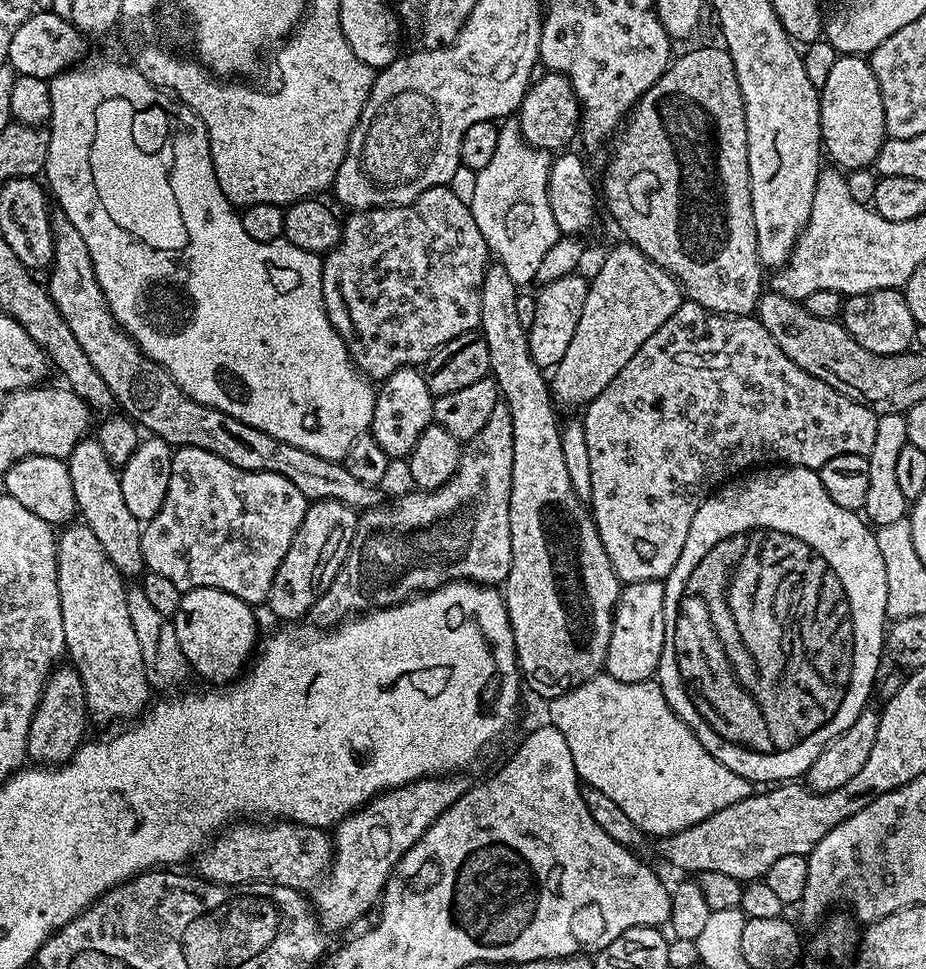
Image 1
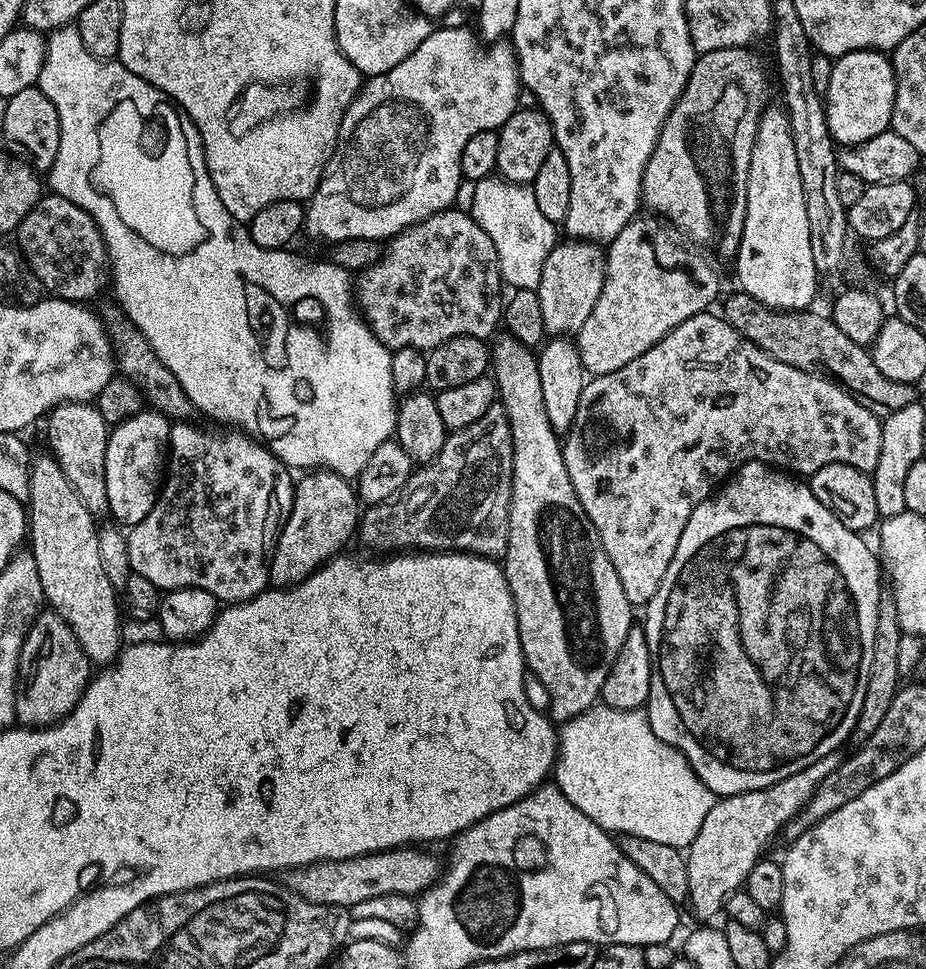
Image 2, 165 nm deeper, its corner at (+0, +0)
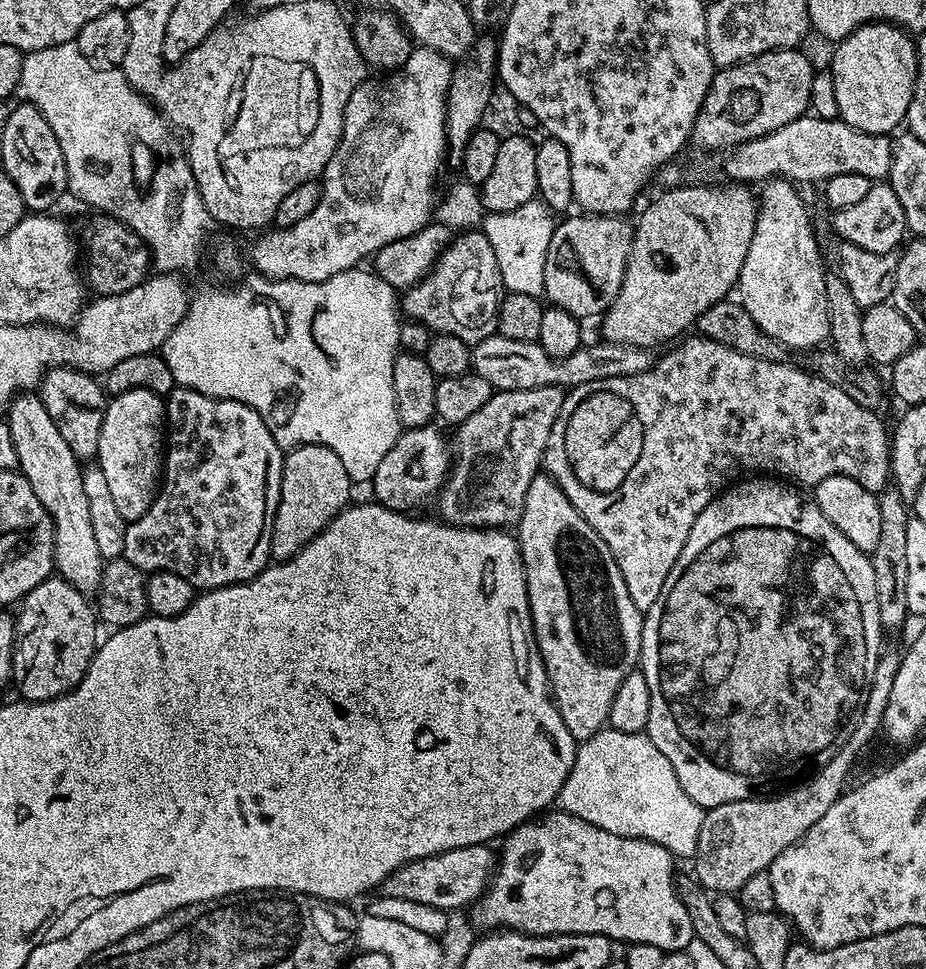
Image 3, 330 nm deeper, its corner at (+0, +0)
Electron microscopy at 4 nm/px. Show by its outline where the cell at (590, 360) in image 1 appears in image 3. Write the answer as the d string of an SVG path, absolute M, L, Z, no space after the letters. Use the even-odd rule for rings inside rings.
M701 182L695 186L681 186L661 191L661 196L645 210L637 221L635 237L633 240L632 252L629 255L628 264L625 266L624 277L617 296L613 299L606 311L606 328L610 331L611 338L615 345L632 345L647 350L654 349L655 344L663 340L672 340L679 332L691 329L696 319L703 314L710 306L719 304L721 300L729 295L728 291L737 287L737 280L742 270L742 262L746 262L746 254L750 250L750 240L754 238L754 230L758 219L758 196L751 192L749 185L744 182L723 182L724 184L712 184L713 182Z

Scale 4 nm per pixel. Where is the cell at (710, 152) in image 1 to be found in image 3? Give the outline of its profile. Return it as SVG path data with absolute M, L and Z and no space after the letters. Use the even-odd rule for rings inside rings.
M778 48L774 52L767 52L755 56L753 60L736 64L733 68L719 69L713 75L712 85L700 107L700 116L696 119L696 128L704 135L703 143L708 146L742 144L745 140L770 134L786 126L786 122L794 122L809 111L810 86L814 82L816 73L817 69L813 68L806 54L796 48Z

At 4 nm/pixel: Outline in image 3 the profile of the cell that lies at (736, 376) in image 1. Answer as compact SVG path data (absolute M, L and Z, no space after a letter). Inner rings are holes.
M695 339L686 341L681 348L674 349L669 356L658 360L657 364L646 372L597 381L594 384L596 393L578 401L576 409L566 417L564 445L567 453L573 458L575 477L578 478L578 482L584 482L584 488L588 488L588 492L572 492L569 502L584 515L586 522L590 522L590 526L599 534L602 542L606 542L614 562L618 562L618 570L622 570L622 578L626 582L626 590L630 590L630 598L634 598L634 606L638 606L642 614L648 612L650 606L654 606L654 602L658 602L658 594L674 562L678 562L678 554L682 554L682 546L690 538L698 514L702 514L708 503L716 499L725 488L739 481L742 474L771 474L796 486L815 486L831 476L849 476L866 490L877 494L883 491L890 480L890 438L886 432L884 434L884 424L875 416L875 411L854 402L847 387L839 388L838 385L831 384L820 376L811 376L792 364L779 364L779 359L776 358L747 356L713 340Z

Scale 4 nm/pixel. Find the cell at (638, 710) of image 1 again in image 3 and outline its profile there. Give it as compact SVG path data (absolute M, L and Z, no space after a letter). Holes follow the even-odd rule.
M607 726L577 747L576 761L558 797L558 808L559 811L567 812L569 816L581 819L590 826L598 826L610 834L637 836L640 840L660 844L676 858L695 857L698 834L702 830L705 814L705 809L699 808L686 794L686 790L682 790L674 774L674 766L670 766L670 758L666 758L666 754L654 746L647 734L626 734Z

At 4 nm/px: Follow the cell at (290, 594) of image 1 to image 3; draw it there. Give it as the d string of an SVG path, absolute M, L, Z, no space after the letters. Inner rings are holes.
M301 444L299 447L291 449L284 457L280 501L272 523L271 559L276 562L288 560L298 550L305 548L343 508L349 507L350 501L353 499L353 497L351 498L352 488L354 488L354 482L346 474L346 466L342 466L342 462L339 460L338 454L334 454L334 450L321 444Z

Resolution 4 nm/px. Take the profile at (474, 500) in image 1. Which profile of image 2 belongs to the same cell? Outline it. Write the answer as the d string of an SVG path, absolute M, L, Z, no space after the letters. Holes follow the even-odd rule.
M497 402L490 406L490 410L486 410L486 414L482 414L482 418L478 418L478 422L474 422L470 426L466 426L462 430L452 432L448 440L442 446L442 450L438 454L438 458L433 460L431 464L421 467L419 470L413 471L412 477L402 485L400 491L396 493L391 500L384 500L380 504L373 504L363 509L362 515L358 521L358 540L365 544L368 548L373 548L376 552L384 552L380 554L412 554L419 550L424 554L439 554L441 552L463 552L473 556L486 556L489 558L502 558L508 549L508 511L510 510L510 498L512 497L512 431L510 430L510 422L508 416L504 412L503 404Z

